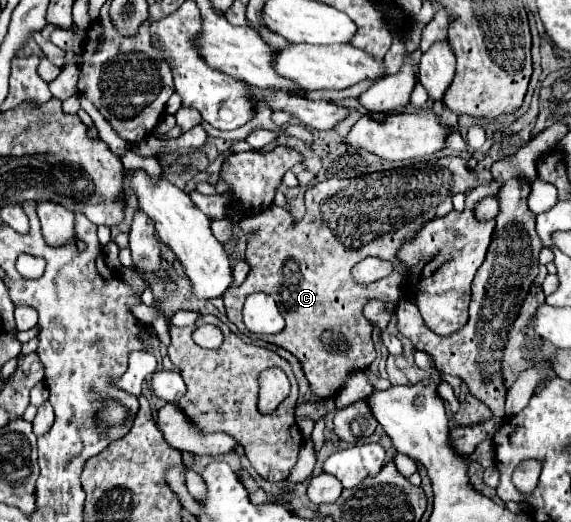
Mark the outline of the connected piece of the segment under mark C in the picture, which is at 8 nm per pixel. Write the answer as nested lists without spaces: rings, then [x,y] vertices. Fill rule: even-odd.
[[[441,157],[441,159],[421,161],[421,163],[413,163],[413,165],[399,167],[399,169],[371,173],[371,175],[357,177],[357,179],[321,181],[305,191],[307,213],[299,223],[291,223],[289,227],[285,227],[285,211],[277,205],[271,205],[269,209],[265,209],[257,215],[245,217],[241,221],[241,227],[247,231],[253,229],[253,233],[249,233],[249,243],[247,243],[247,253],[245,253],[245,261],[251,265],[251,271],[243,285],[229,287],[229,291],[223,297],[229,321],[233,321],[237,325],[237,329],[241,333],[246,333],[250,339],[263,339],[267,343],[275,343],[277,347],[283,347],[289,353],[293,353],[301,361],[301,367],[309,381],[311,391],[319,399],[335,397],[345,387],[345,381],[351,373],[355,373],[359,369],[367,369],[375,361],[375,347],[373,347],[373,339],[371,339],[373,329],[369,327],[369,323],[365,323],[363,305],[369,299],[385,299],[387,303],[399,301],[405,291],[403,289],[405,267],[401,267],[401,263],[395,259],[399,247],[405,241],[413,239],[417,235],[417,231],[423,227],[423,223],[447,215],[453,209],[451,207],[453,195],[469,191],[471,185],[475,185],[475,175],[473,175],[473,171],[467,169],[465,159]],[[365,257],[379,257],[379,259],[393,261],[395,267],[399,267],[399,269],[395,269],[393,275],[389,275],[381,281],[375,281],[371,285],[357,285],[351,279],[351,267]],[[255,291],[267,291],[275,297],[277,305],[281,307],[281,315],[287,323],[281,333],[257,335],[249,332],[245,327],[241,318],[241,310],[245,297]],[[323,331],[333,331],[333,333],[343,335],[347,341],[347,351],[337,353],[337,355],[329,353],[321,341]]]

